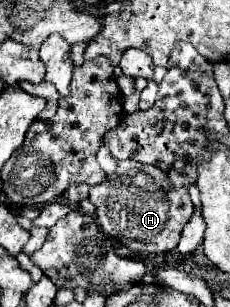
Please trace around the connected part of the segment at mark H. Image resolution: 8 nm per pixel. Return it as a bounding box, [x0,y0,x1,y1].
[88,159,194,253]

